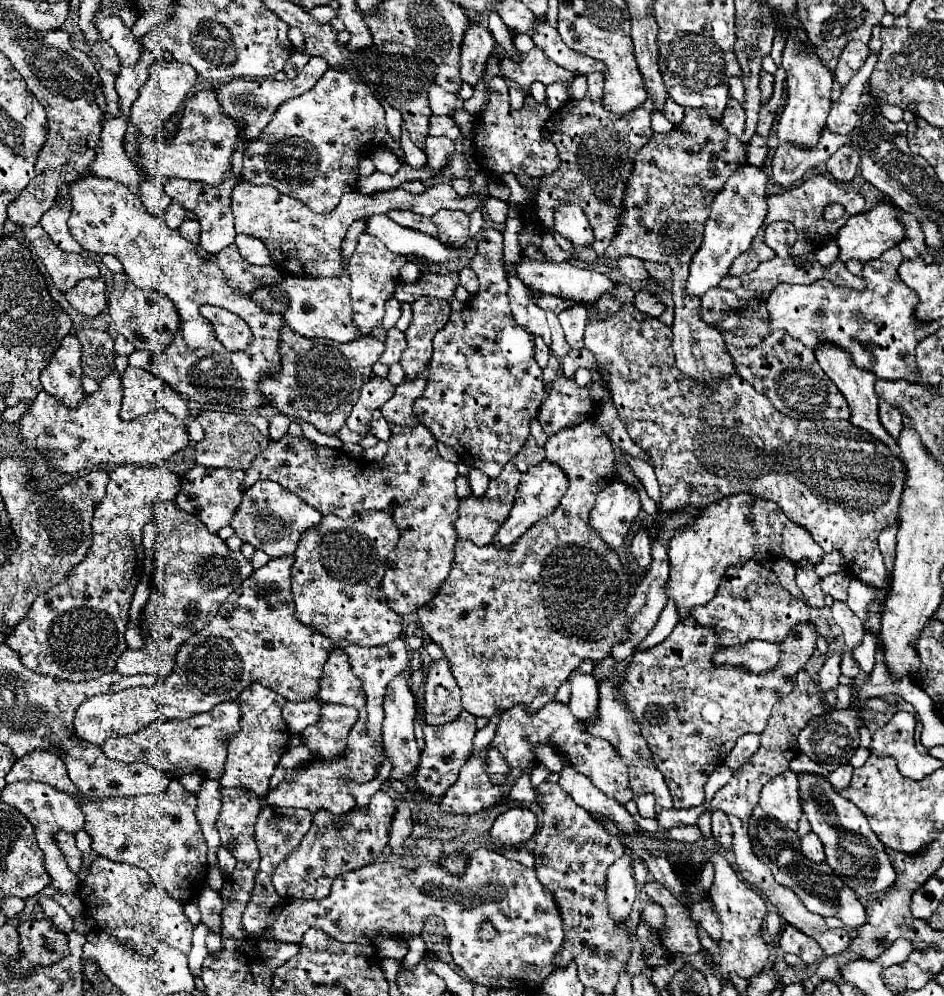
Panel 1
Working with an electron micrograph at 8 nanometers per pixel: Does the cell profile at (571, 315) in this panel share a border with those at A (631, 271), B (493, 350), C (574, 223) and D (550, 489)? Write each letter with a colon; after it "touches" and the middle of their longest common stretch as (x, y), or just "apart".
A: apart
B: apart
C: apart
D: apart

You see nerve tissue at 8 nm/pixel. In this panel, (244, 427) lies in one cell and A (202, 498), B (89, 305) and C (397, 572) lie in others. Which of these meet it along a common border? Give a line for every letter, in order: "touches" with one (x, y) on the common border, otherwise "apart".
A: touches (220, 467)
B: apart
C: touches (257, 456)

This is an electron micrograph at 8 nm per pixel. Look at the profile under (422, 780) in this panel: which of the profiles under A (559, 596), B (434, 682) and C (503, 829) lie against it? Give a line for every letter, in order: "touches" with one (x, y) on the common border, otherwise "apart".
A: touches (470, 713)
B: touches (445, 723)
C: apart

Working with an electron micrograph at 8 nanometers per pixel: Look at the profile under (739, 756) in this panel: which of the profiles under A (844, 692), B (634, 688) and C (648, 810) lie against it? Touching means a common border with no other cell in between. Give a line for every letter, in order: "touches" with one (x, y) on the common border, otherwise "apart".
A: apart
B: touches (736, 742)
C: apart

